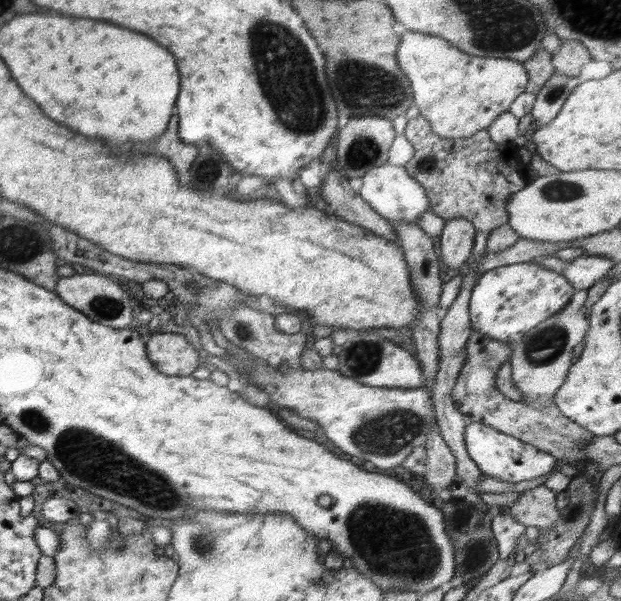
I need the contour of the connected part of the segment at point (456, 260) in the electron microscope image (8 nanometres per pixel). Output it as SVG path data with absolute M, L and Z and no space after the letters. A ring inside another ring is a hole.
M464 218L446 220L437 243L443 265L448 266L450 270L460 269L460 266L470 258L475 236L474 226Z

